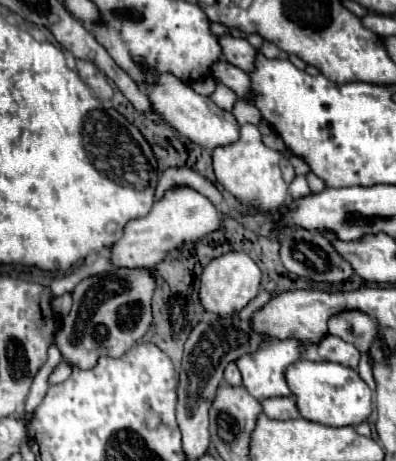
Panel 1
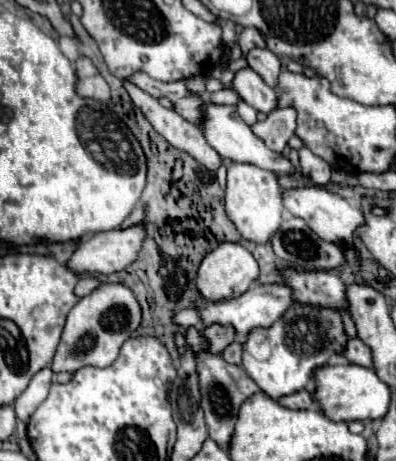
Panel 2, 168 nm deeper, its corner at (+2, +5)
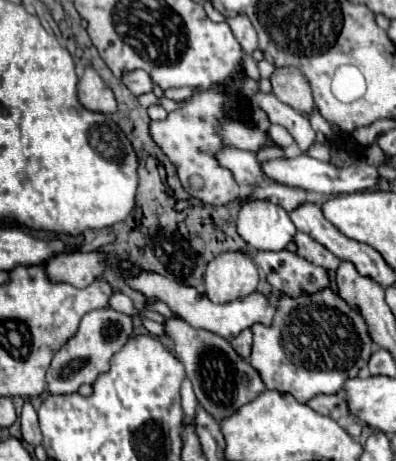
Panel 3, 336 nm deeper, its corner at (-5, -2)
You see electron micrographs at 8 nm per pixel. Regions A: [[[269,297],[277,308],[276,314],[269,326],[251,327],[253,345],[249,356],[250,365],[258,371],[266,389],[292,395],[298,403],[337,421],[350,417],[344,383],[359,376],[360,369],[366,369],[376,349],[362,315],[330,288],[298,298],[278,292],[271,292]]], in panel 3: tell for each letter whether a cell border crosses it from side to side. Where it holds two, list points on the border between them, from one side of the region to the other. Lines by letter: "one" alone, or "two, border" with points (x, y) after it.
A: two, border (342, 392), (315, 394), (304, 403)

